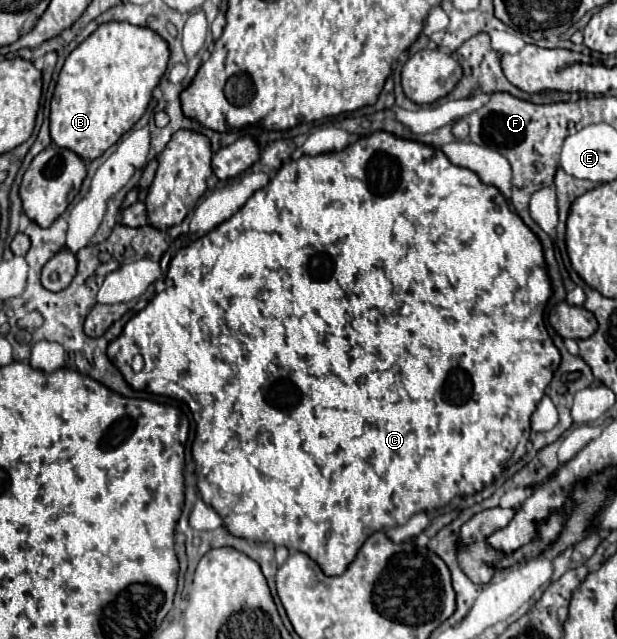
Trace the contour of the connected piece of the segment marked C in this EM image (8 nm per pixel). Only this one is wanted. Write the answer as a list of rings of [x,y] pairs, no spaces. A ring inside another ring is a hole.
[[[378,131],[372,135],[360,137],[356,143],[348,145],[342,151],[320,153],[314,157],[302,155],[296,161],[284,163],[278,169],[278,173],[270,179],[270,183],[266,187],[258,189],[236,215],[232,215],[230,219],[226,219],[224,223],[220,223],[218,227],[214,227],[206,235],[196,237],[192,243],[182,247],[170,261],[170,269],[166,273],[166,289],[160,291],[142,311],[138,311],[124,325],[120,337],[116,337],[108,345],[108,357],[120,369],[120,373],[132,385],[132,389],[150,391],[156,395],[168,395],[168,397],[184,401],[190,407],[192,417],[196,421],[196,439],[192,445],[192,457],[196,461],[198,491],[200,491],[204,503],[214,507],[214,511],[222,517],[224,525],[228,527],[228,531],[232,535],[248,539],[248,541],[260,541],[260,543],[272,541],[274,545],[284,545],[288,549],[302,551],[302,553],[310,555],[322,567],[322,571],[326,575],[342,575],[346,571],[348,563],[352,563],[352,559],[356,557],[356,551],[368,539],[368,535],[382,531],[382,529],[404,525],[414,513],[440,509],[446,503],[450,503],[456,495],[474,495],[474,493],[482,491],[486,485],[490,485],[494,481],[496,475],[500,475],[506,467],[514,465],[526,453],[526,445],[530,439],[530,415],[536,409],[538,401],[544,397],[548,383],[552,381],[552,365],[554,365],[554,371],[560,365],[560,351],[556,349],[552,337],[548,335],[546,323],[544,323],[544,309],[546,309],[546,303],[550,297],[552,297],[552,283],[548,277],[540,239],[510,209],[508,201],[498,191],[498,187],[486,185],[480,181],[480,177],[474,171],[450,163],[450,159],[436,147],[430,147],[426,143],[412,141],[412,139],[400,139],[388,131]],[[496,225],[500,225],[506,231],[496,235],[496,231],[494,231]],[[264,291],[292,291],[292,295],[264,295]],[[136,353],[140,353],[144,357],[144,369],[140,373],[132,371],[132,357]],[[252,507],[256,507],[256,535],[252,535]]]

